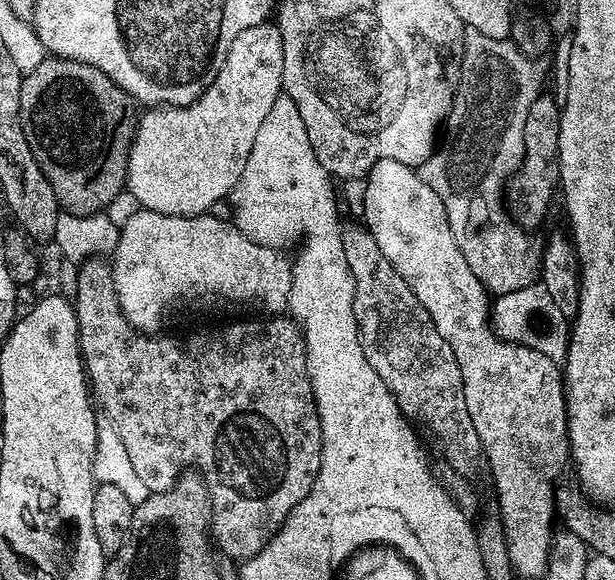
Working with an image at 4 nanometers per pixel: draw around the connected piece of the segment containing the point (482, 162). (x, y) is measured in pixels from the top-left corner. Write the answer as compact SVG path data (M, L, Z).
M467 30L464 37L464 57L462 58L462 72L458 78L458 91L454 94L454 104L444 124L444 134L434 152L428 157L428 161L424 161L420 168L423 181L430 187L431 191L436 193L436 197L440 197L440 201L444 205L444 213L448 213L448 225L452 229L452 237L456 237L456 245L460 245L460 253L464 257L464 261L468 261L468 269L472 269L472 273L476 273L478 280L486 286L487 292L494 297L512 293L513 290L524 289L525 286L539 282L542 273L542 252L539 244L536 245L530 240L531 232L529 230L519 227L510 218L509 210L504 202L504 188L510 176L517 171L524 157L524 121L528 117L528 109L532 109L532 101L536 101L536 97L543 94L544 91L542 71L534 63L537 62L531 56L525 55L510 39L484 37L484 33Z

